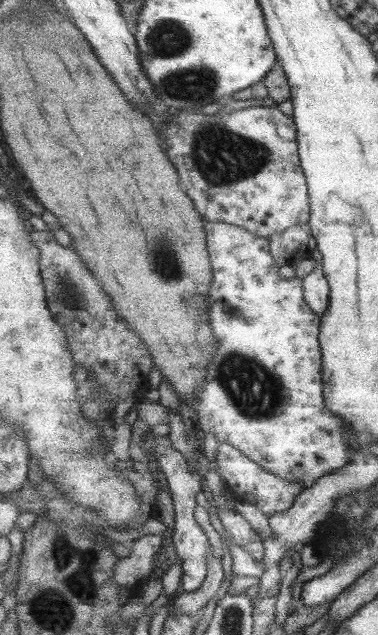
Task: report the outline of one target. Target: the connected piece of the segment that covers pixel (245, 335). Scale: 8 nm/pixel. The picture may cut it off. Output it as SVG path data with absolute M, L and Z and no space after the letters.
M209 221L206 225L208 246L214 267L214 279L210 294L210 315L209 322L217 335L217 356L209 366L209 376L204 389L201 391L201 397L197 399L197 412L199 430L201 433L211 432L216 437L218 444L226 442L235 448L238 448L243 454L251 457L259 463L267 472L277 475L280 479L287 481L299 481L306 489L315 485L323 476L335 473L337 470L349 464L351 458L349 453L350 426L342 418L331 413L327 407L323 382L323 350L320 340L322 329L321 317L311 308L306 299L306 290L304 289L304 279L298 277L292 279L283 279L279 276L279 265L275 262L274 254L270 252L270 239L253 234L242 226L227 224L226 222Z

